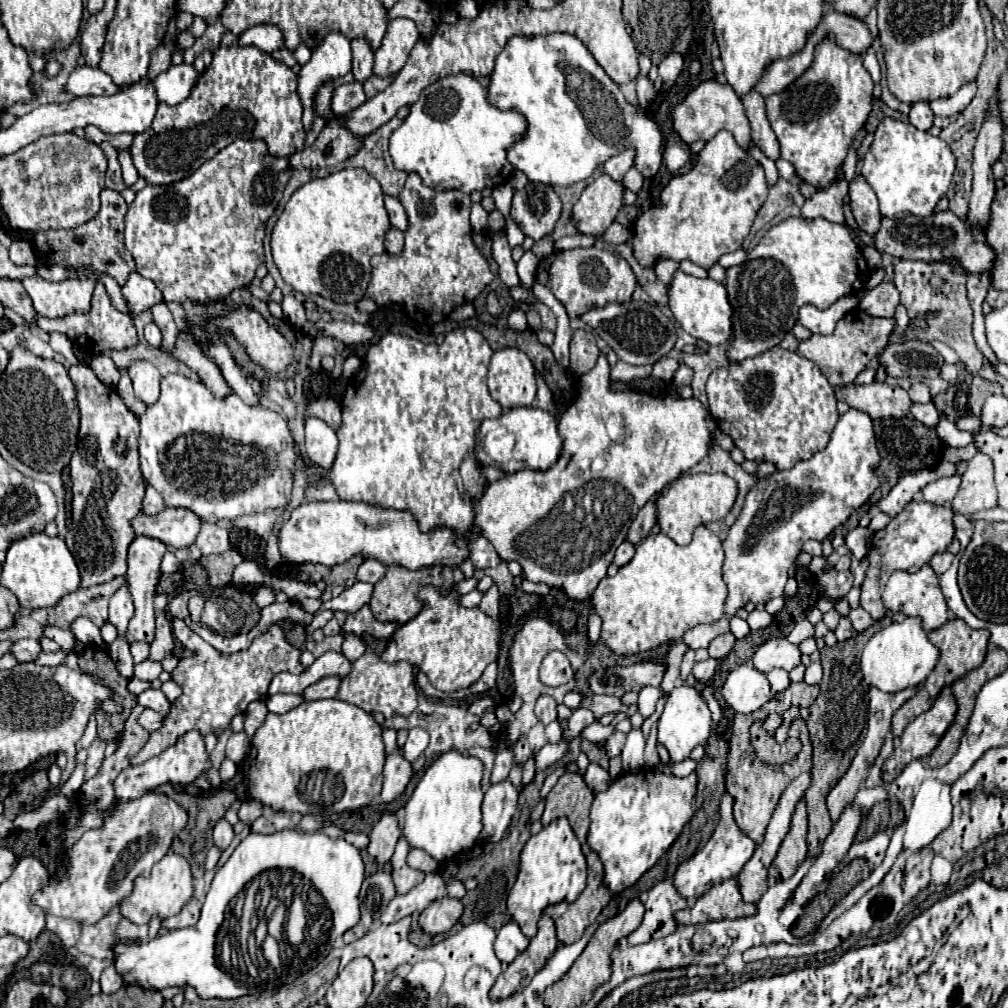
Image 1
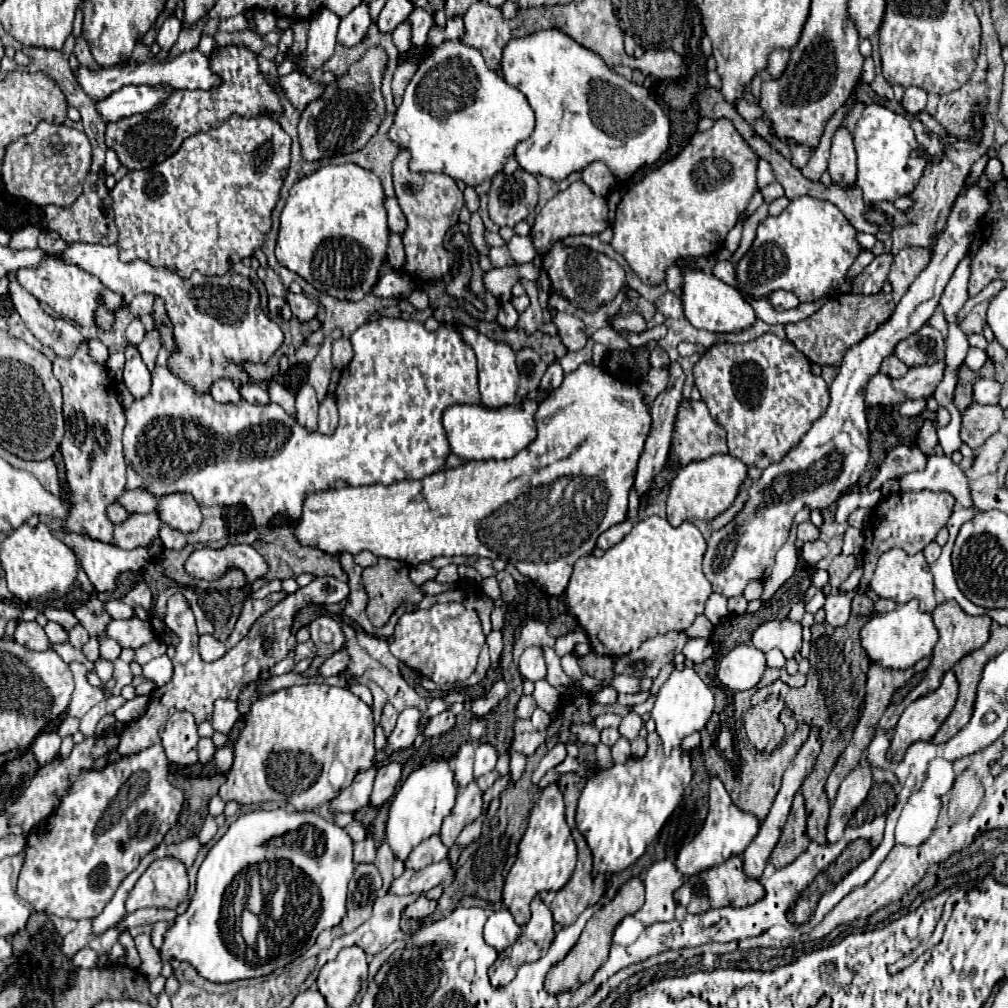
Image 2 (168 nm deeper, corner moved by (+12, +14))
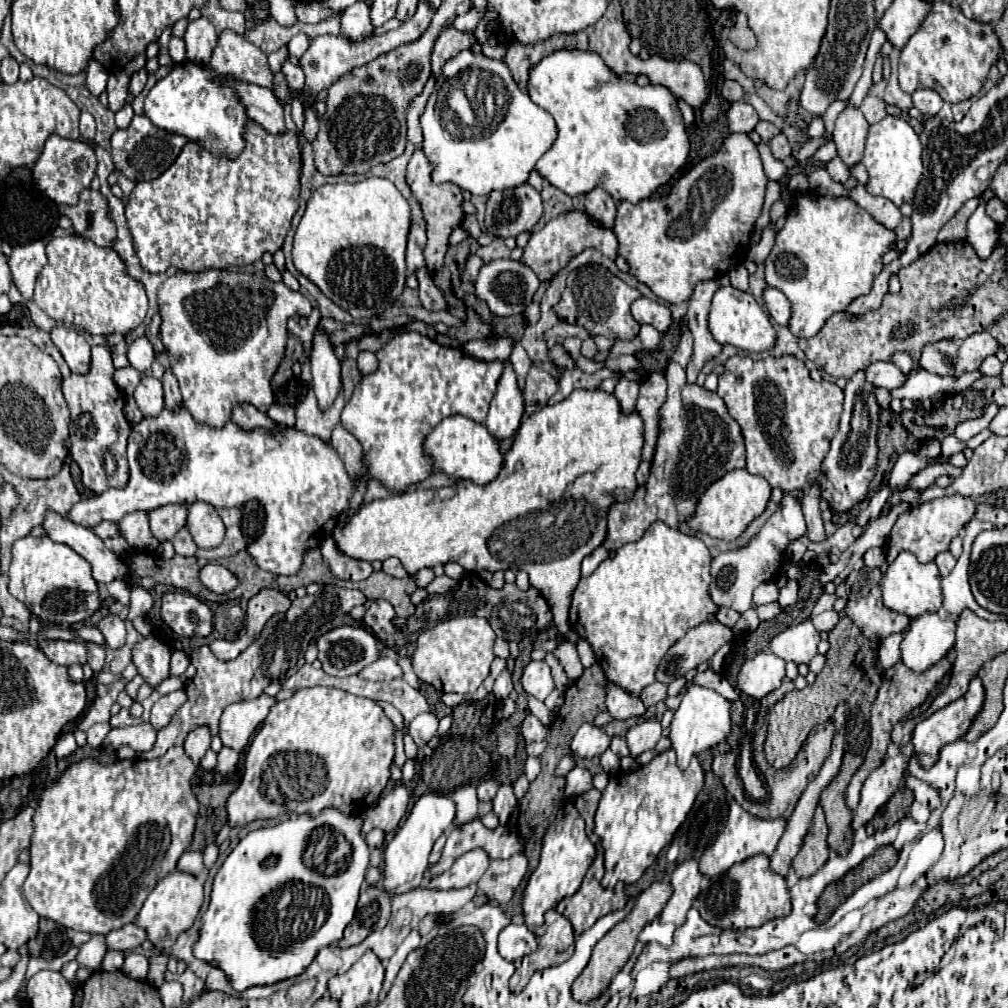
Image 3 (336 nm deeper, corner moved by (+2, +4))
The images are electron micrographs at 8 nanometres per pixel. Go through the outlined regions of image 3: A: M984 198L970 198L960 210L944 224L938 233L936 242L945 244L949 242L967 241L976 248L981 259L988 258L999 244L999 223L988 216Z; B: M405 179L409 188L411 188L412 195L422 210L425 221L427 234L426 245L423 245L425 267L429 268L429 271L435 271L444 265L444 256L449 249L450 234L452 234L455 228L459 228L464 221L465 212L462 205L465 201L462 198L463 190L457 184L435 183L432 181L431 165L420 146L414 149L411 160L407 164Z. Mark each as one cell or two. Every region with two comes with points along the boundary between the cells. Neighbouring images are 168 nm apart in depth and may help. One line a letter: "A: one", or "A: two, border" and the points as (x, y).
A: two, border (979, 197), (976, 209), (967, 219), (966, 240)
B: one

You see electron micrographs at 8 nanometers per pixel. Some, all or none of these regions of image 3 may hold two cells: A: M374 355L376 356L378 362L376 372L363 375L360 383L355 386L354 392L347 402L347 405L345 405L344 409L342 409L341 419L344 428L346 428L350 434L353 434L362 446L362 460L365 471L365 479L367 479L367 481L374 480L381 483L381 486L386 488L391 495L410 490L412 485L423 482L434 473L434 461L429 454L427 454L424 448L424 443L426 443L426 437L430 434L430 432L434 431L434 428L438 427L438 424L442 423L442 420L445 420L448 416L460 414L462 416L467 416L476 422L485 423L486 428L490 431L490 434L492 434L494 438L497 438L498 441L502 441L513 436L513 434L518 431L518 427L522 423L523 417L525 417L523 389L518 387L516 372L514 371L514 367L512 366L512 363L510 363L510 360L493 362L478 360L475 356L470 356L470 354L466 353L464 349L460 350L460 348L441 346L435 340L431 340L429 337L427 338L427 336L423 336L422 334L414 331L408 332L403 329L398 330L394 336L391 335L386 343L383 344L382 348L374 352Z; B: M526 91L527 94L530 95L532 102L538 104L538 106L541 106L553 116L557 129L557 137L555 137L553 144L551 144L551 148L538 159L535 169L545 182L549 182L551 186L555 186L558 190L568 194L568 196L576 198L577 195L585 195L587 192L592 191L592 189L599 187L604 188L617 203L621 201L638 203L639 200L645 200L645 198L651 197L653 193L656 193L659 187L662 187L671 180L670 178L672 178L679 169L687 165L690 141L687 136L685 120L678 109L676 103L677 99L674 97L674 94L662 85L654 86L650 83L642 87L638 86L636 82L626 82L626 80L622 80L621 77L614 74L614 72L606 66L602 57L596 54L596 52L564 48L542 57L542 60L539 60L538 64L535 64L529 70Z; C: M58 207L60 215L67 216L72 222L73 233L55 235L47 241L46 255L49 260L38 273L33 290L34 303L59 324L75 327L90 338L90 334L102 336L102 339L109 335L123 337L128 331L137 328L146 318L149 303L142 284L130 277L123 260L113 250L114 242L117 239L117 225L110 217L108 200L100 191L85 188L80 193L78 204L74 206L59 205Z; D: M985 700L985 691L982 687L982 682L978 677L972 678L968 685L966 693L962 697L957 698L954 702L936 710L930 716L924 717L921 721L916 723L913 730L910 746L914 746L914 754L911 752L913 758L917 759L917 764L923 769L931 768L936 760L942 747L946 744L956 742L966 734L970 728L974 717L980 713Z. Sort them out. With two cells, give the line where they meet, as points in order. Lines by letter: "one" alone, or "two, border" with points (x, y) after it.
A: two, border (503, 361), (495, 391), (488, 404), (485, 422)
B: one
C: two, border (73, 233), (75, 232), (83, 238), (93, 241), (100, 247), (112, 248)
D: one

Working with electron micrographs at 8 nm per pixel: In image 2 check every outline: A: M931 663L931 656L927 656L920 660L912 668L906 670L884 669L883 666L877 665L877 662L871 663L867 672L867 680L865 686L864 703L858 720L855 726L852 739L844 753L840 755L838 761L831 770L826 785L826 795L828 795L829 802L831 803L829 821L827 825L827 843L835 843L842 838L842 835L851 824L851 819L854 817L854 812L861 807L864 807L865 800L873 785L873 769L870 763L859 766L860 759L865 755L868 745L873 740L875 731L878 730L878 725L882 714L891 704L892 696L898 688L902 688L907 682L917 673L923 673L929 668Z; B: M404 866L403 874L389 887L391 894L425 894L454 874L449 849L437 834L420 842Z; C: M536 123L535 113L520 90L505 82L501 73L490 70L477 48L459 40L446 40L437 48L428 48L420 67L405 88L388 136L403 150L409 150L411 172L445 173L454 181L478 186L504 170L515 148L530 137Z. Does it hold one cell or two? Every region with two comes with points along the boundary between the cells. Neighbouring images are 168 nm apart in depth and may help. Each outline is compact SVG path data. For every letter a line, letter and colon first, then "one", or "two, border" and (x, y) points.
A: two, border (858, 766), (856, 765), (841, 780), (832, 803)
B: two, border (448, 857), (429, 863), (419, 869), (405, 869)
C: one

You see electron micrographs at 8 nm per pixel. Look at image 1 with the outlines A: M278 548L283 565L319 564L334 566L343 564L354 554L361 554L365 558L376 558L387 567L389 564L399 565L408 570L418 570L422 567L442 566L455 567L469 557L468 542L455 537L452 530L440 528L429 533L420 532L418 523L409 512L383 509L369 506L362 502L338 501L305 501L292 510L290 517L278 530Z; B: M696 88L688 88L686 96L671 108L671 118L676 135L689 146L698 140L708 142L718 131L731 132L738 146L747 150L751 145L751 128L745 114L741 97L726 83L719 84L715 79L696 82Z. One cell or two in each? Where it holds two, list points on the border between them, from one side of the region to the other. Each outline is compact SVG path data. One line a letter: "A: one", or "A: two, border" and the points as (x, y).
A: one
B: one

